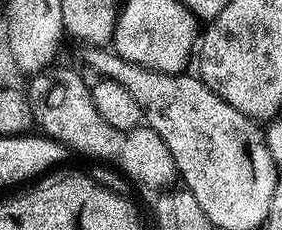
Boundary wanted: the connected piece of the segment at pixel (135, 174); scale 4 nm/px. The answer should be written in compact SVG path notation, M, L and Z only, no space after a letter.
M76 69L59 71L57 79L46 88L45 103L39 106L39 126L46 130L42 131L50 139L60 142L66 151L73 153L74 150L85 158L98 158L98 163L112 164L130 183L138 182L141 186L150 186L153 192L161 192L172 187L176 179L178 181L177 161L159 132L148 124L130 130L111 128L111 124L99 116L92 89L81 83L81 75Z

